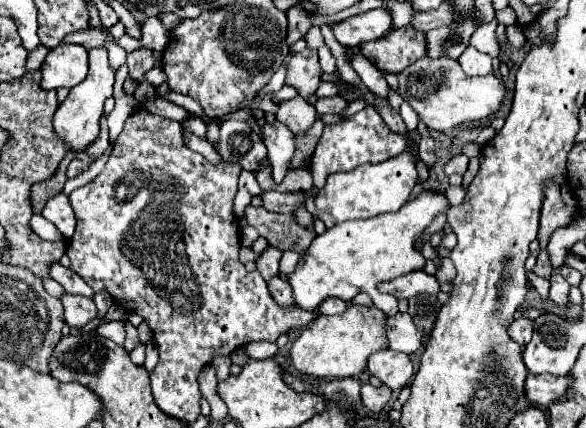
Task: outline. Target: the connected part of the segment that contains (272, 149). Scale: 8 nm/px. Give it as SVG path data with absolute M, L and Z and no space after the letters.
M273 122L263 126L263 142L269 150L273 180L281 184L291 170L291 158L295 154L295 136L281 122Z

